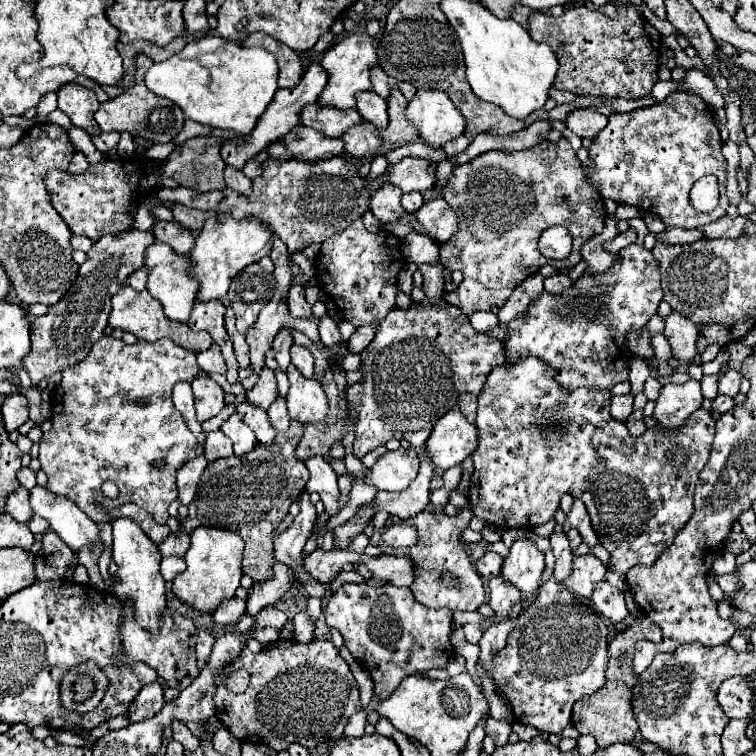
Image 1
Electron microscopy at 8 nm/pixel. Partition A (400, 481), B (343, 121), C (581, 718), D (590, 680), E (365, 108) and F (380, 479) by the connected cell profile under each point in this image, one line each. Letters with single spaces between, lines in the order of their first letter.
A F
B
C
D
E

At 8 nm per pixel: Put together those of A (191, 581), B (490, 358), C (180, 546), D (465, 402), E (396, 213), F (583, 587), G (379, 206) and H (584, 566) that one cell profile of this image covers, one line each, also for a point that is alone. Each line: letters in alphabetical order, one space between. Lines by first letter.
A
B
C
D
E G
F H

